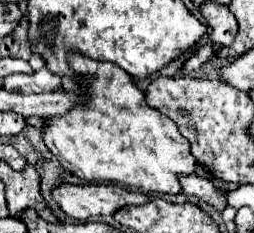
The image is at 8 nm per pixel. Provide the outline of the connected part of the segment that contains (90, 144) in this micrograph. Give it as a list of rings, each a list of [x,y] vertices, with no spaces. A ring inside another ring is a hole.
[[[80,53],[70,55],[70,65],[80,75],[90,75],[88,83],[82,83],[82,89],[90,93],[94,99],[90,99],[84,105],[78,105],[64,117],[52,117],[46,119],[48,127],[44,131],[44,141],[48,149],[54,153],[54,157],[76,177],[86,181],[110,181],[120,183],[130,189],[140,189],[144,193],[172,193],[180,195],[182,185],[178,185],[178,175],[194,175],[196,173],[196,161],[190,151],[190,141],[182,137],[176,123],[162,115],[160,111],[146,105],[144,93],[136,87],[132,77],[118,69],[118,65],[108,61],[94,61],[90,57],[82,57]]]

